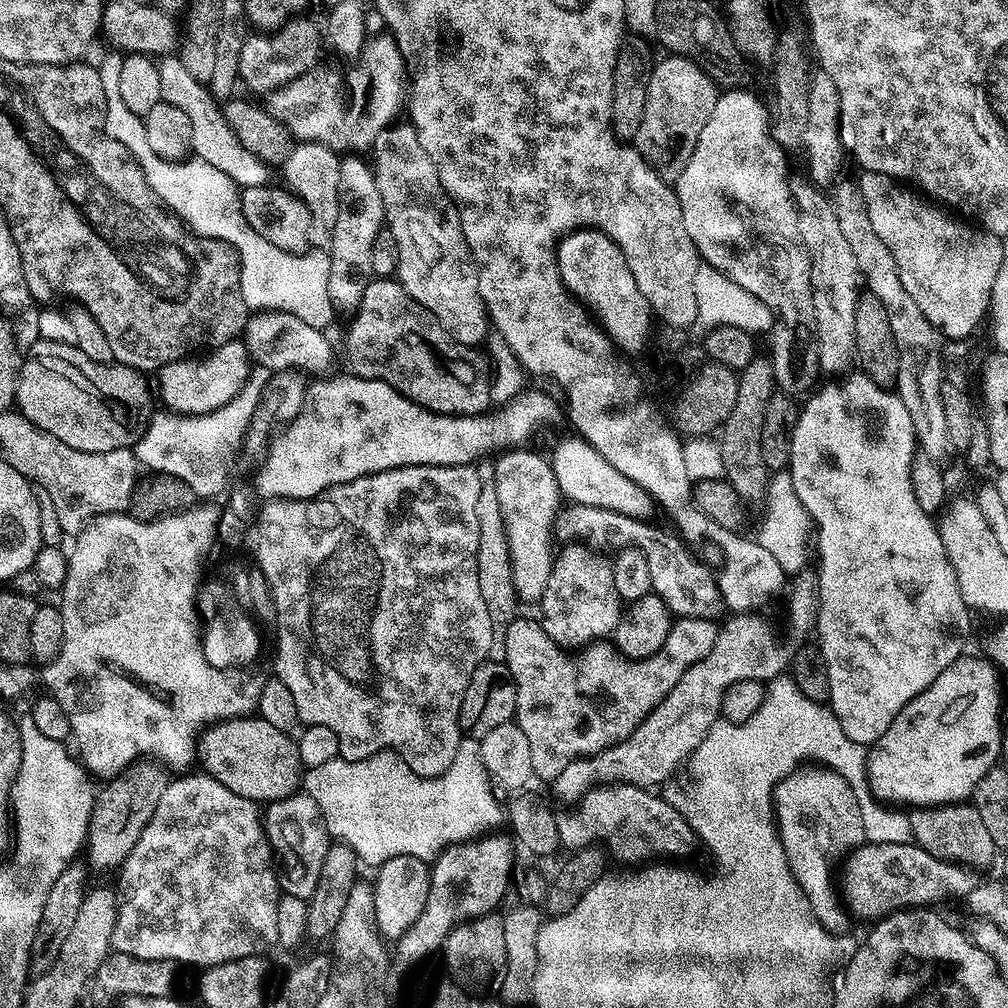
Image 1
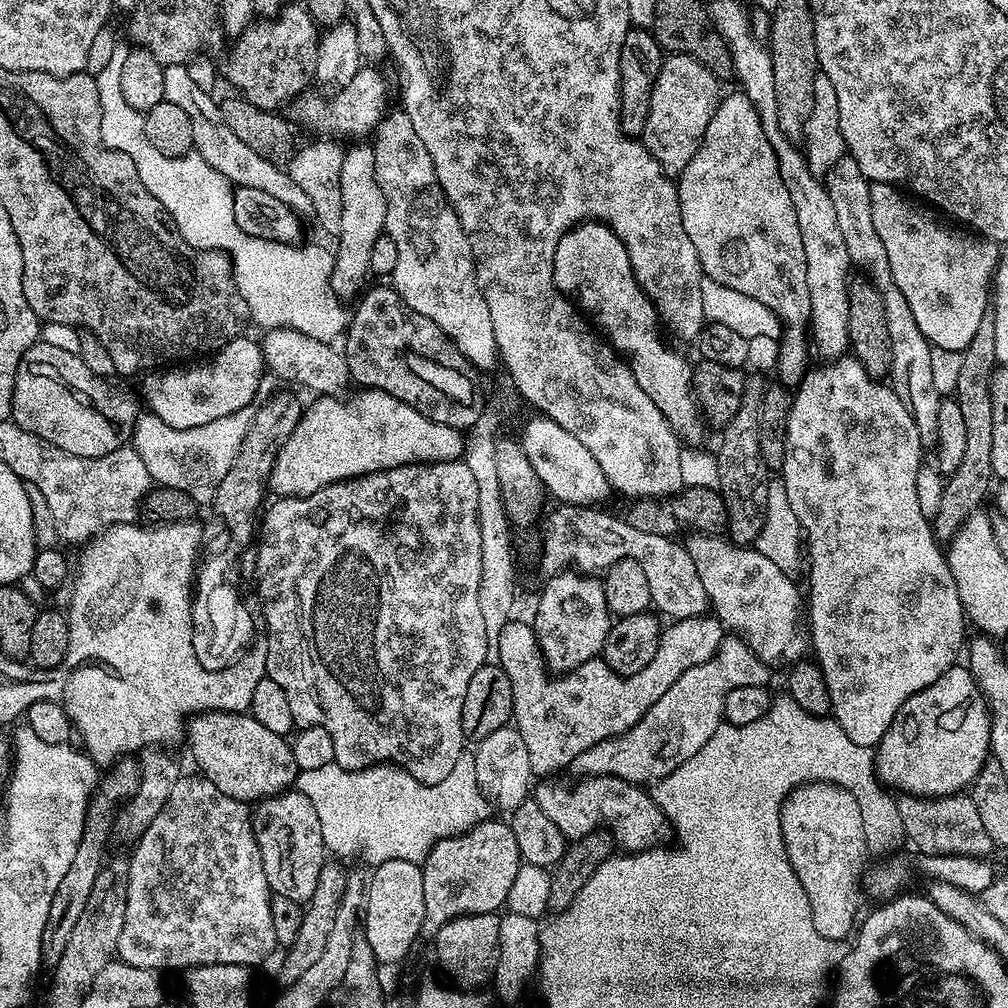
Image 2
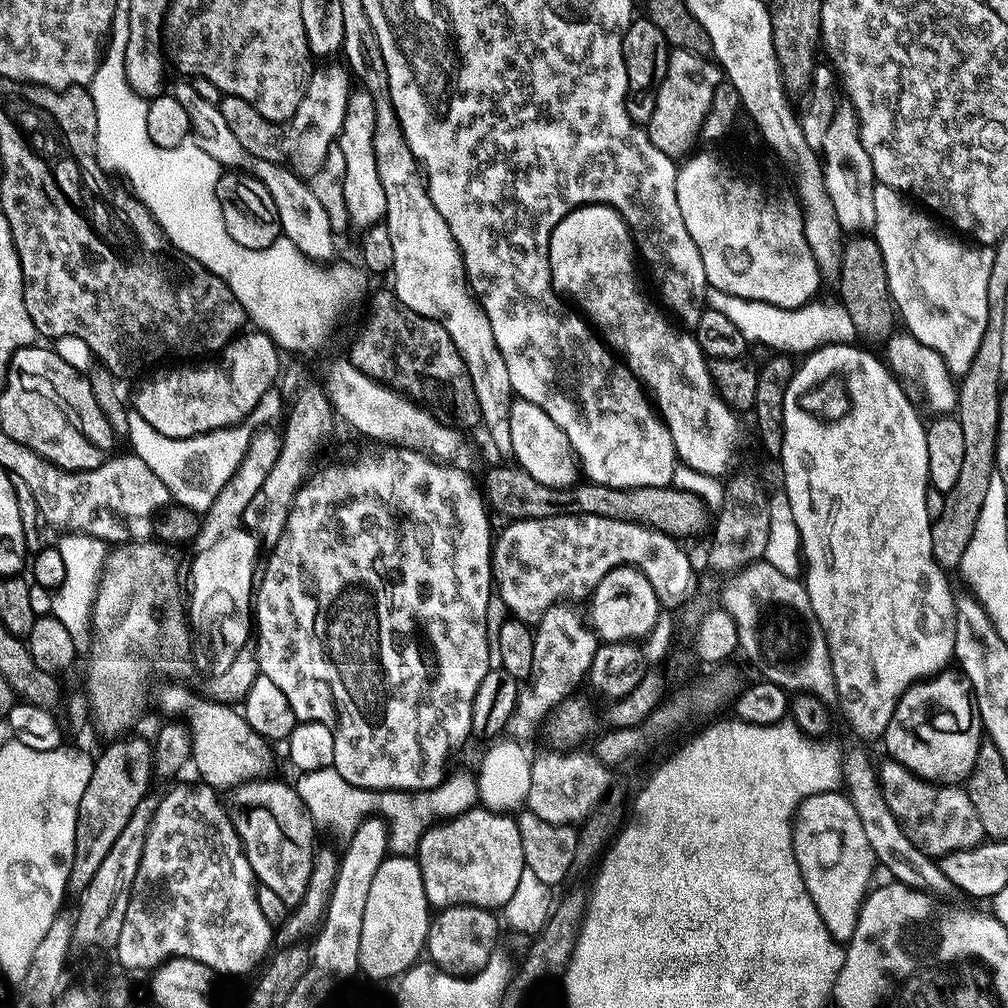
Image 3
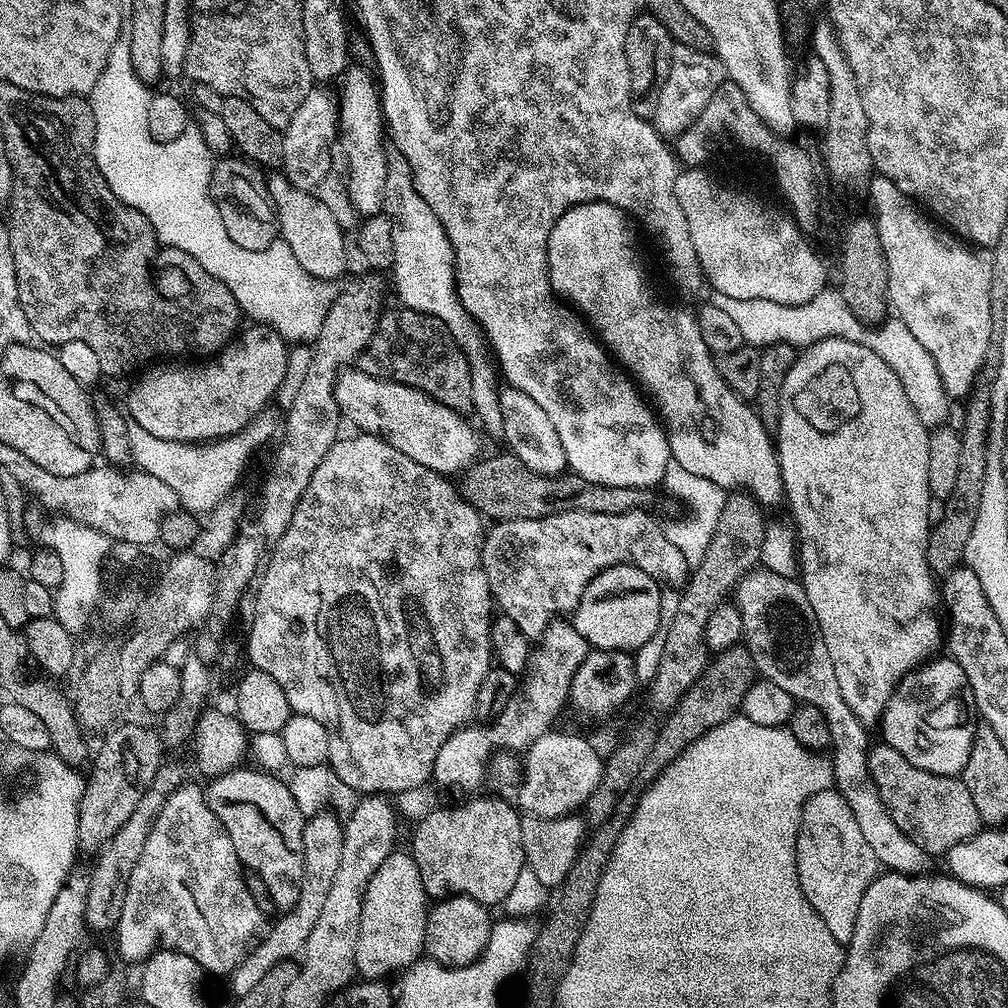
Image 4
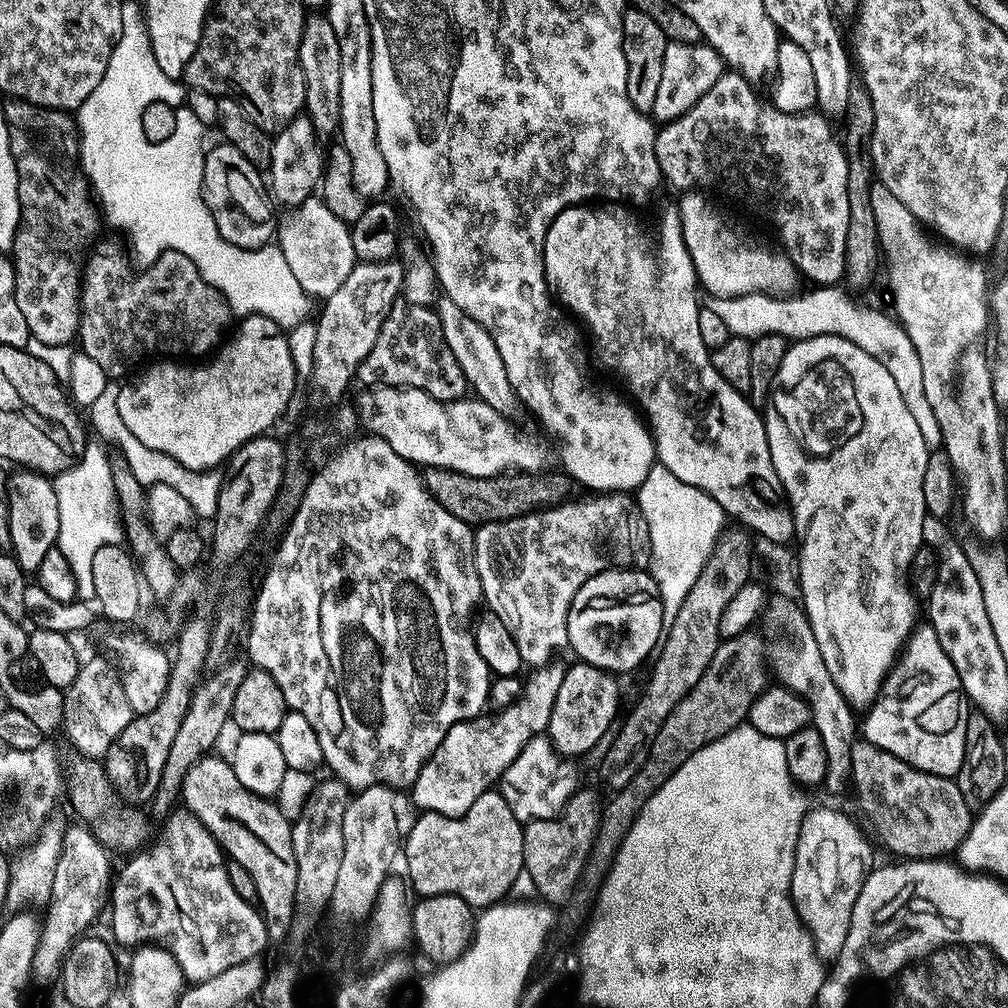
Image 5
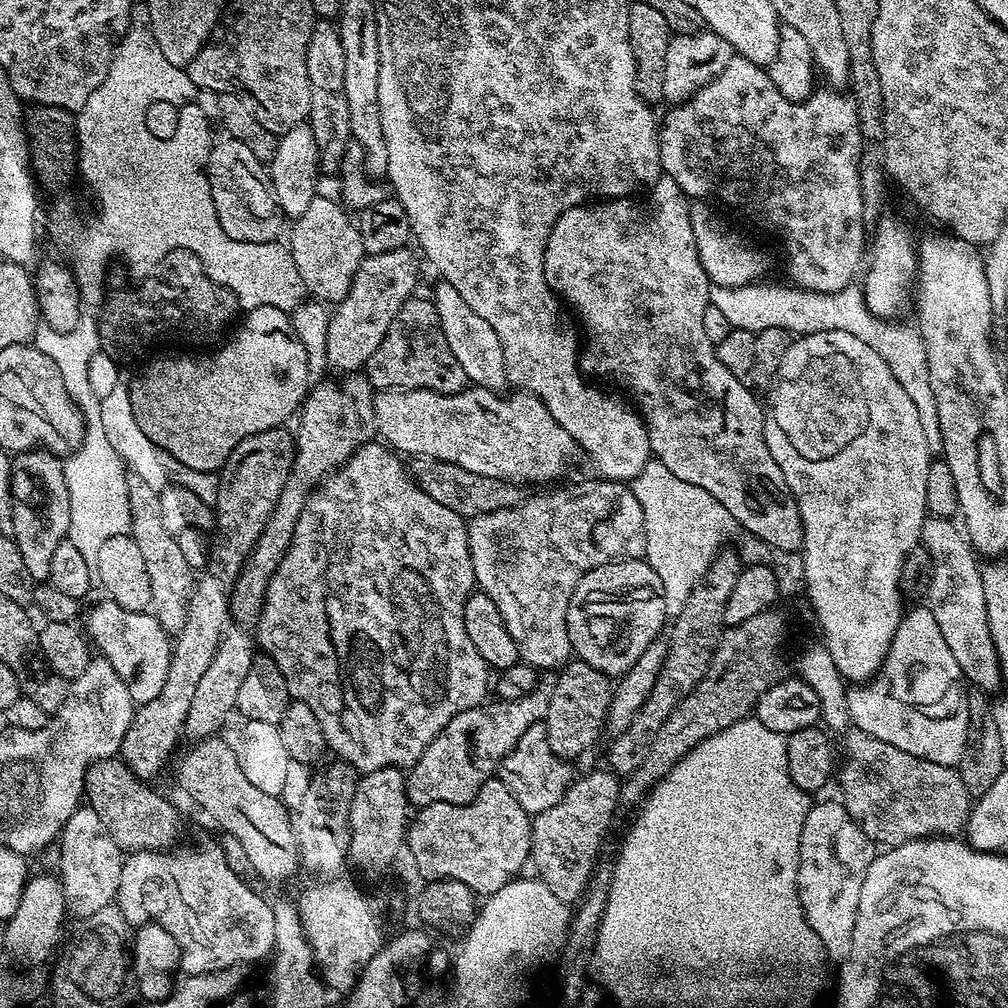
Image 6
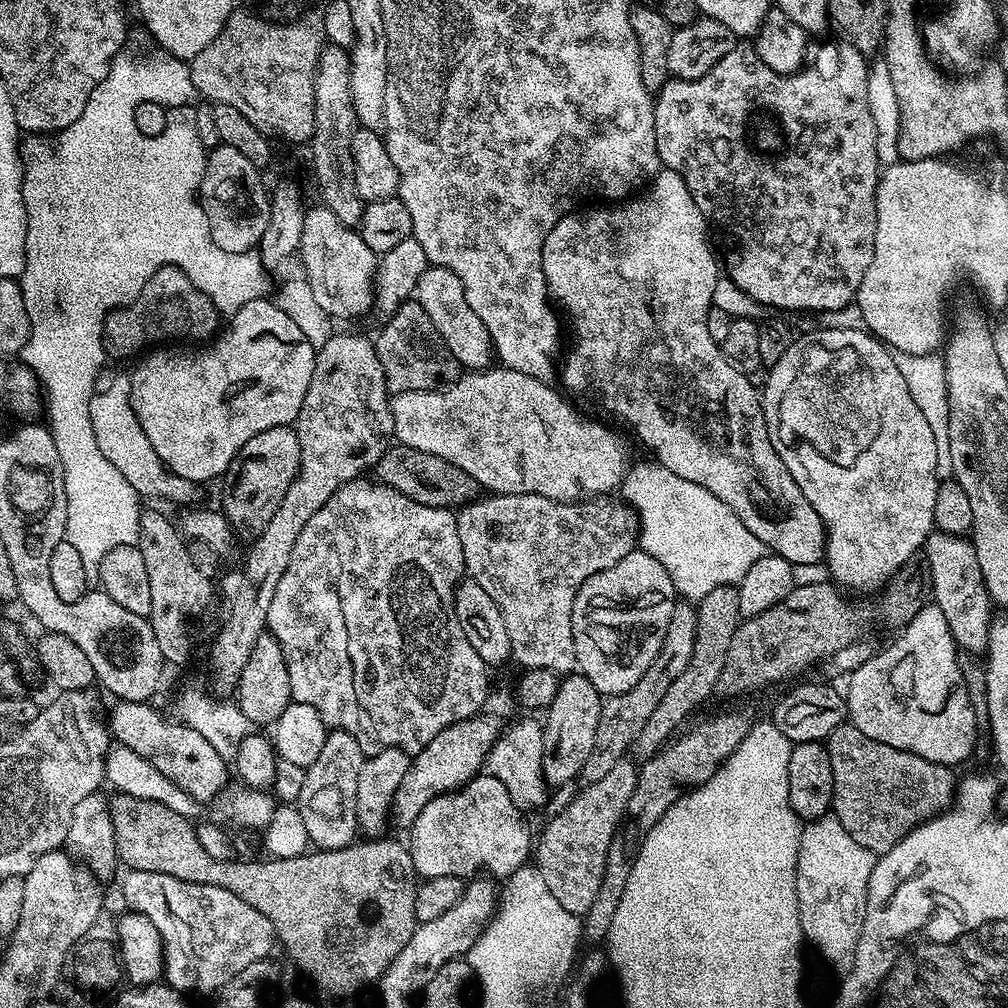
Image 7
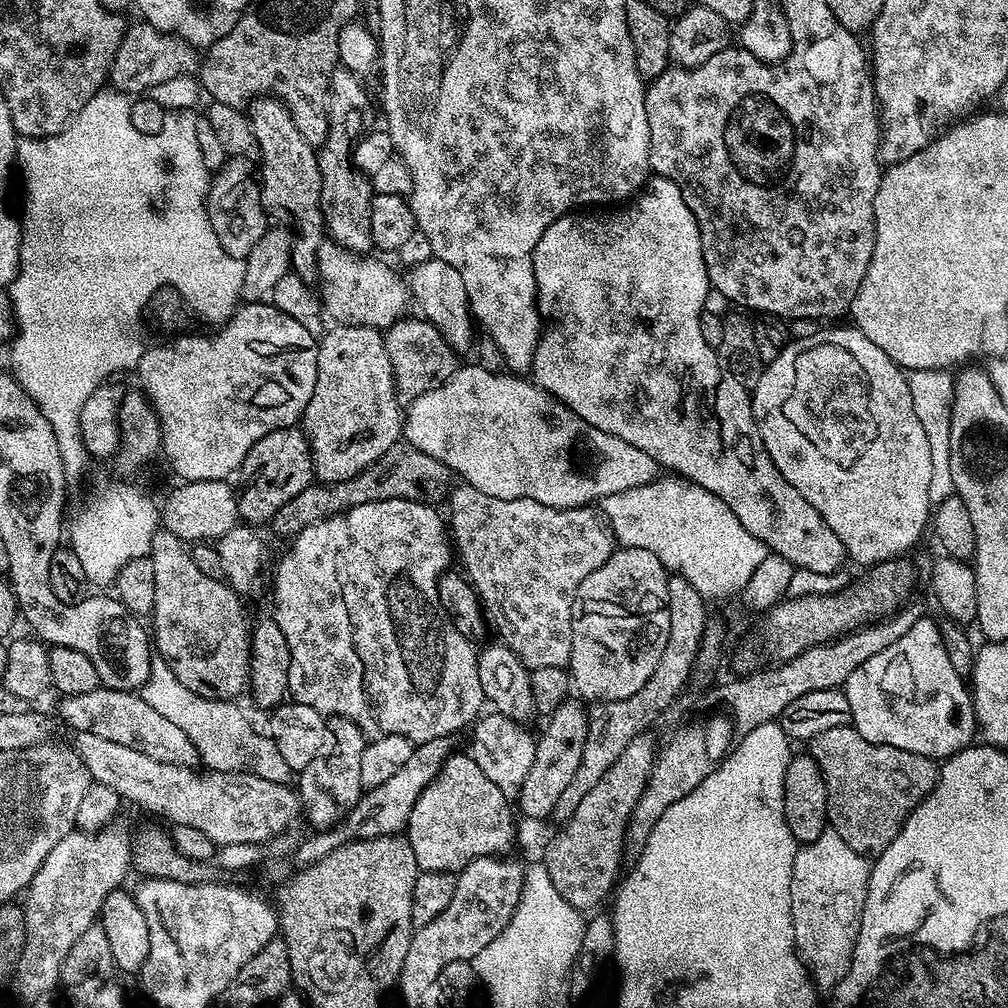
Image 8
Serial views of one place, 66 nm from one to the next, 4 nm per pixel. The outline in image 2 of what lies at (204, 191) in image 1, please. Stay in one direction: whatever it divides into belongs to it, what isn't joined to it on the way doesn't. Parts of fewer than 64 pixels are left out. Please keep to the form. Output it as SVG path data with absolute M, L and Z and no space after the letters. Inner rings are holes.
M116 48L112 57L104 64L104 69L96 76L96 85L101 102L101 136L107 148L126 153L134 160L138 174L158 198L160 206L170 210L177 222L176 230L186 236L203 242L208 235L216 233L226 218L234 214L233 185L214 166L210 166L201 156L189 154L186 156L167 156L158 154L154 146L150 146L150 138L146 138L144 113L130 106L122 96L121 73L122 64L126 61L129 49Z

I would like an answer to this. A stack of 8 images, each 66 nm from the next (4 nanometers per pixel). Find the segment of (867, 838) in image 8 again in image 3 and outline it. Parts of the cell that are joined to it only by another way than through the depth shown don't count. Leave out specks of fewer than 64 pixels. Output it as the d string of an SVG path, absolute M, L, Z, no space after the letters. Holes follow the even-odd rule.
M888 758L885 761L884 765L879 765L878 781L886 798L886 806L890 806L906 838L910 838L910 842L914 842L918 850L933 858L939 858L951 852L977 848L985 843L981 819L978 818L964 786L922 780L897 760Z

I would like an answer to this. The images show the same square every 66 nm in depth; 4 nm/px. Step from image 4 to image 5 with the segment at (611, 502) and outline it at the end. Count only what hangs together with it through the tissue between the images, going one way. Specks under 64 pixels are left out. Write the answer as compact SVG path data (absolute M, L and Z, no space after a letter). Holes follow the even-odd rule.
M424 468L422 475L428 492L442 507L450 510L454 518L462 518L462 522L479 526L569 503L577 495L576 481L563 470L546 471L508 470L501 475L471 477L470 474L458 473L449 468Z

